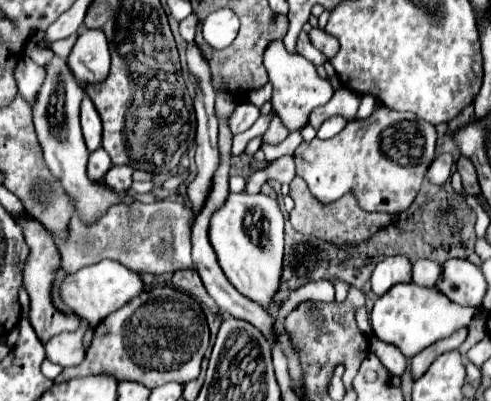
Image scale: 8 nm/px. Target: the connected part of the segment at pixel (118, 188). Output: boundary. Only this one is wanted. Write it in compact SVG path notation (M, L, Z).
M128 165L110 167L110 171L104 175L104 183L116 193L124 193L132 185L132 169Z

